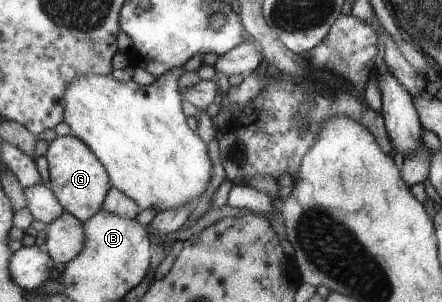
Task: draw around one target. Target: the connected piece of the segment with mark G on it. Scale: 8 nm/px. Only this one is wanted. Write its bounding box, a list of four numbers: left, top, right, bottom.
[44,133,112,223]

